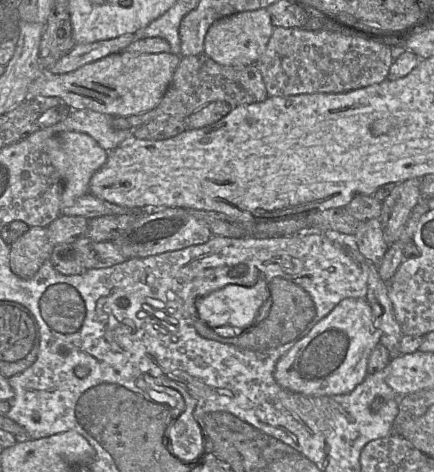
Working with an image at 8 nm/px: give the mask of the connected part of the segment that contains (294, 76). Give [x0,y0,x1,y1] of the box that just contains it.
[255,27,393,96]

